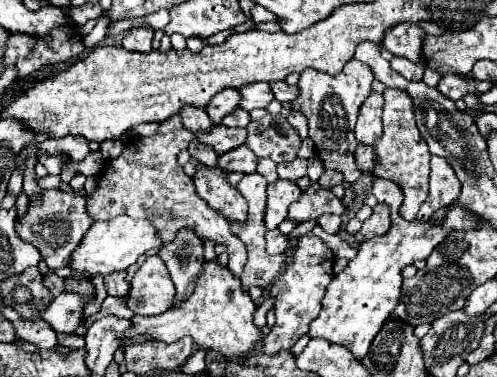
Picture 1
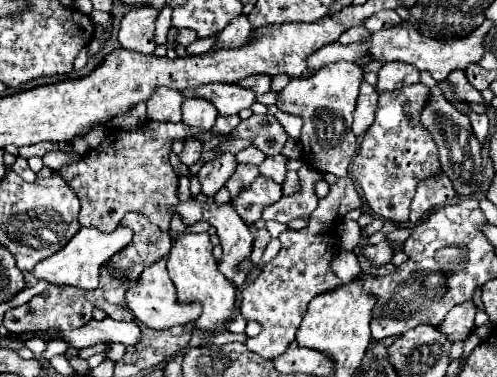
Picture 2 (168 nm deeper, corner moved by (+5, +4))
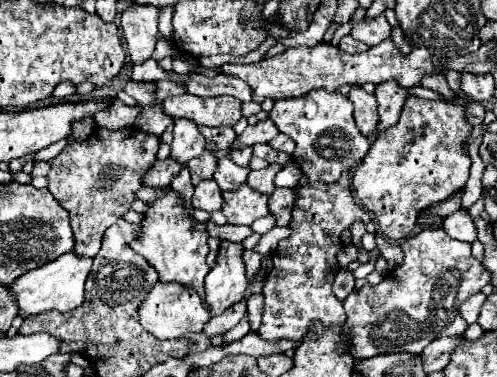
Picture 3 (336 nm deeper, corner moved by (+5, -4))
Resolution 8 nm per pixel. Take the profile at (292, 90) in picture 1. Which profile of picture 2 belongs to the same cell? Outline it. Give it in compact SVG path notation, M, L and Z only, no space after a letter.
M258 74L258 76L250 76L250 78L244 78L244 80L240 80L238 84L252 88L256 94L266 94L266 92L270 92L270 84L272 84L272 78L270 78L270 76L266 76L266 74Z

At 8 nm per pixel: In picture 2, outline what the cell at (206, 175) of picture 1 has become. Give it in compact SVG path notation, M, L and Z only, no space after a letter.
M188 198L186 202L180 202L178 204L178 214L182 216L182 220L186 224L192 224L194 220L206 220L208 224L212 224L220 236L220 246L224 248L224 256L222 260L218 262L218 268L224 276L230 276L230 280L236 282L236 286L244 286L246 284L246 274L244 272L238 272L238 264L242 260L248 258L248 254L252 252L252 234L248 232L248 226L246 222L238 216L234 204L226 202L226 204L216 204L216 202L198 202L196 198Z

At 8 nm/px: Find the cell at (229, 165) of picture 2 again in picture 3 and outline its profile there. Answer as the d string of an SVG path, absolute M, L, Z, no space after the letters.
M204 180L196 186L194 196L192 196L192 206L206 210L206 212L214 212L222 208L222 192L218 188L218 184L214 184L214 180Z

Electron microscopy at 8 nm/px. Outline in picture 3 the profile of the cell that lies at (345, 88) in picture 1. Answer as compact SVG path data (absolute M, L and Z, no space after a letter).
M308 92L306 96L302 96L298 100L278 100L274 104L274 108L270 110L270 118L280 128L282 134L288 134L296 142L296 150L294 150L292 158L310 182L318 182L318 180L320 182L334 182L334 180L338 180L338 176L344 170L350 170L352 166L360 164L362 158L366 156L366 152L370 150L370 140L366 136L362 136L362 132L358 130L358 126L354 122L350 100L338 92L334 92L334 94Z

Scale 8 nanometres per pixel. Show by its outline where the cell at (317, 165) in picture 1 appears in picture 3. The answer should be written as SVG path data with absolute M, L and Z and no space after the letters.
M290 162L276 174L274 186L276 188L294 188L300 182L300 178L302 178L302 170L294 162Z

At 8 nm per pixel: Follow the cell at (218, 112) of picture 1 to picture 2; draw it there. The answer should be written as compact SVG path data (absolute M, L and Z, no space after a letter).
M188 98L188 100L184 100L182 112L184 112L182 122L192 126L194 130L210 130L216 122L216 116L218 116L218 110L206 98Z

